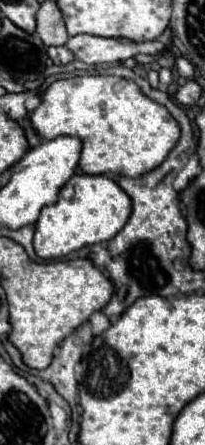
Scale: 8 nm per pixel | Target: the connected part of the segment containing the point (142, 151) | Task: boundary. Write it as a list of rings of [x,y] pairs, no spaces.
[[[75,76],[53,82],[43,94],[39,108],[31,112],[31,122],[35,130],[47,140],[57,136],[81,138],[83,150],[79,166],[85,174],[121,174],[129,178],[139,178],[155,170],[175,148],[181,136],[177,120],[163,104],[147,98],[133,80],[125,80],[119,76]]]

